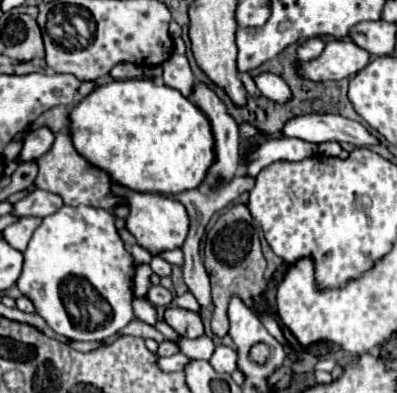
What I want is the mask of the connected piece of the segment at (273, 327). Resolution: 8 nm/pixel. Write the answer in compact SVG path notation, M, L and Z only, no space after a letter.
M262 316L262 324L266 326L266 330L280 342L280 344L284 344L284 346L288 346L288 342L286 342L286 338L284 338L284 334L282 334L282 328L280 328L280 324L272 318L272 316Z

